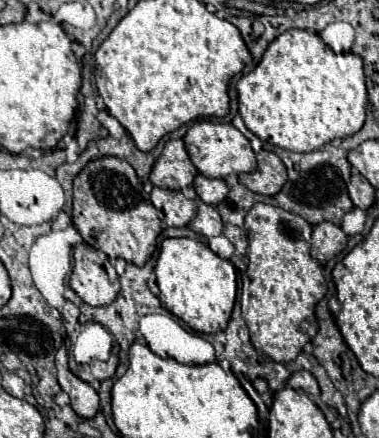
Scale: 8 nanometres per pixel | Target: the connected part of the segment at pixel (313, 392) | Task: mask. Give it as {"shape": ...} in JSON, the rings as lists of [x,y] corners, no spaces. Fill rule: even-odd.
{"shape":[[[311,371],[293,373],[293,377],[289,379],[289,387],[297,389],[297,391],[305,391],[311,397],[319,397],[321,395],[321,387],[319,387],[319,383],[317,383],[317,379],[313,377]]]}

